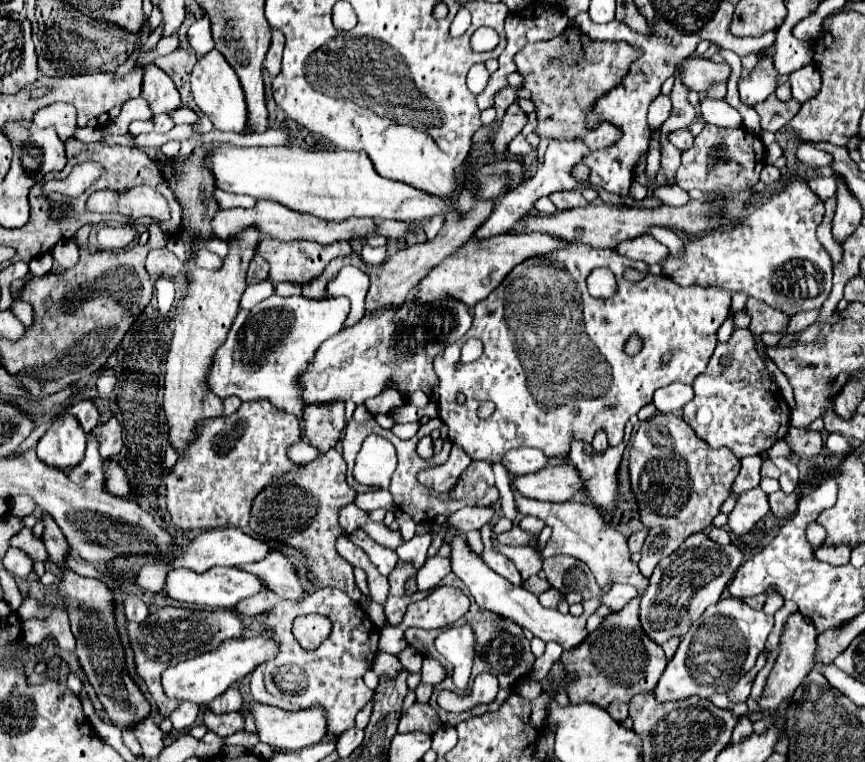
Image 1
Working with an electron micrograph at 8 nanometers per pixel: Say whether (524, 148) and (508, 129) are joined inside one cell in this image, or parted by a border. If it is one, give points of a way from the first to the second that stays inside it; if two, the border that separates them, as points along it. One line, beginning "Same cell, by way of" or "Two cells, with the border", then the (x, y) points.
Two cells, with the border (507, 154), (510, 142), (518, 134), (522, 132)

